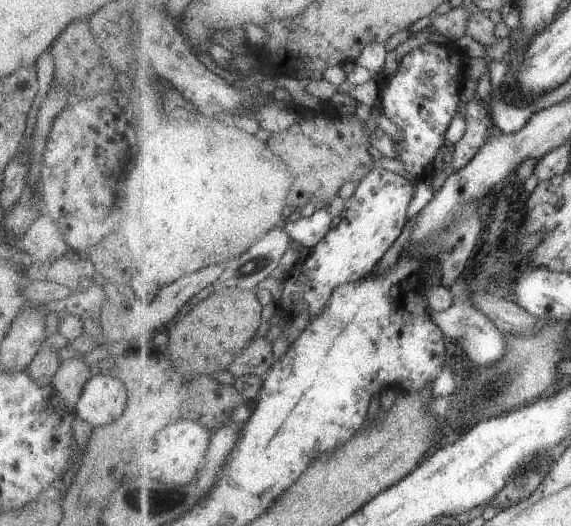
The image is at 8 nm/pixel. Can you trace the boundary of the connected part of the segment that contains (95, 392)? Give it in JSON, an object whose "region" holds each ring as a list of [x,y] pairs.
{"region":[[[101,372],[92,375],[84,384],[74,411],[76,416],[93,427],[101,428],[124,414],[127,400],[125,384],[120,379]]]}

